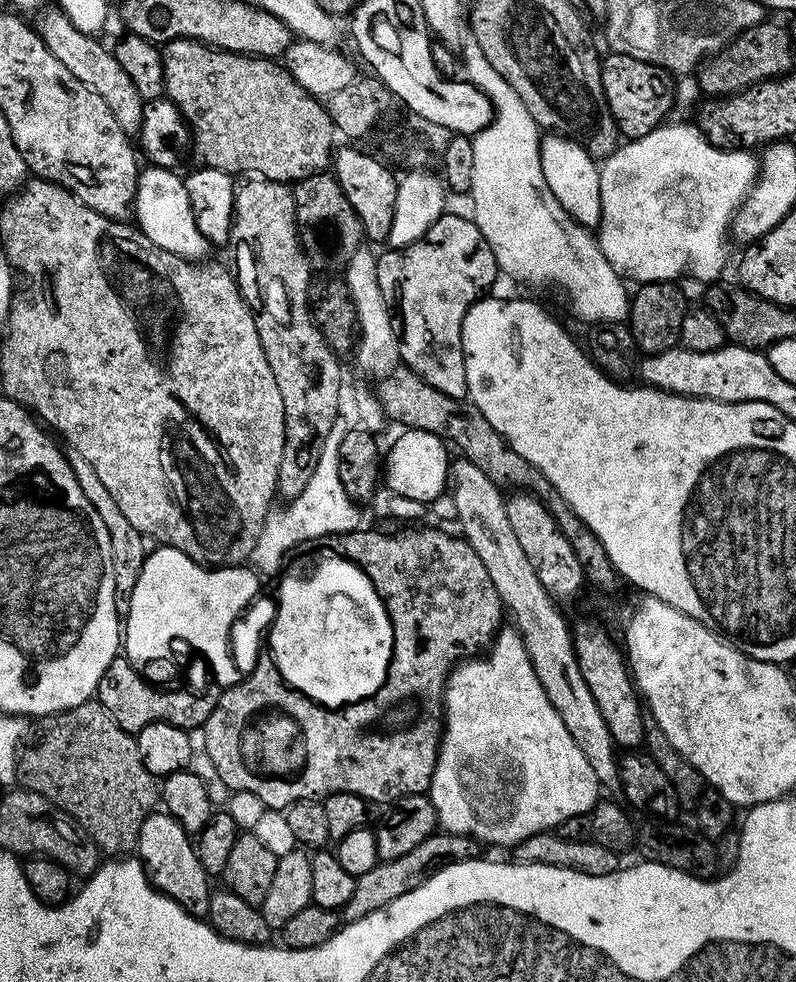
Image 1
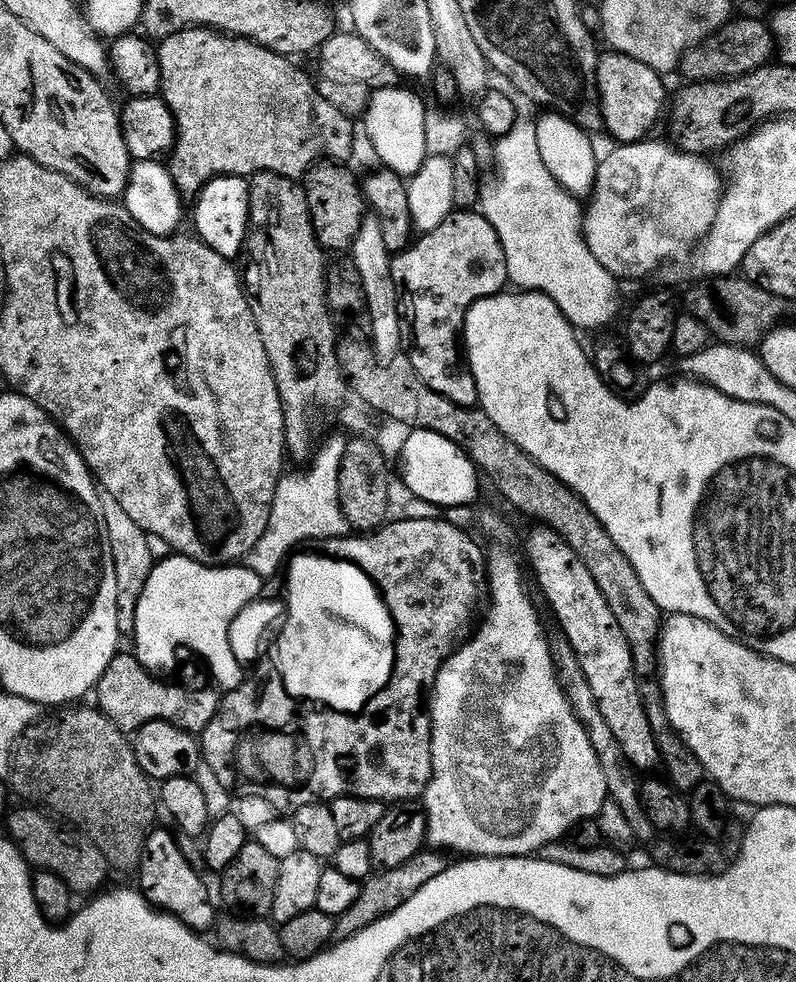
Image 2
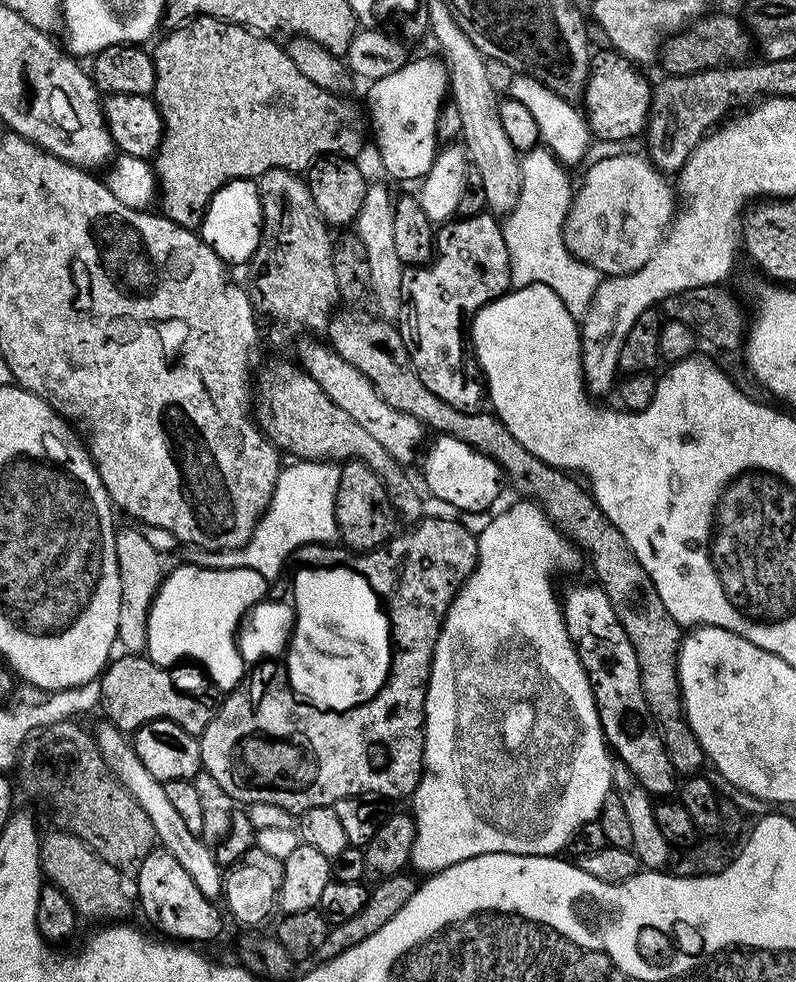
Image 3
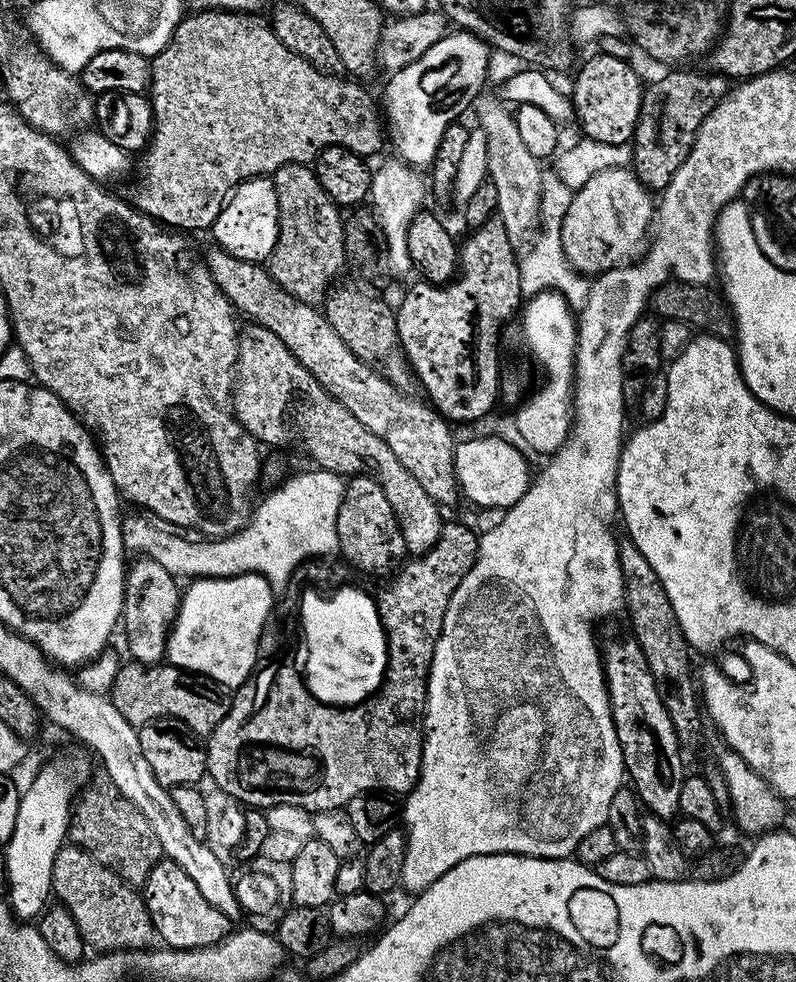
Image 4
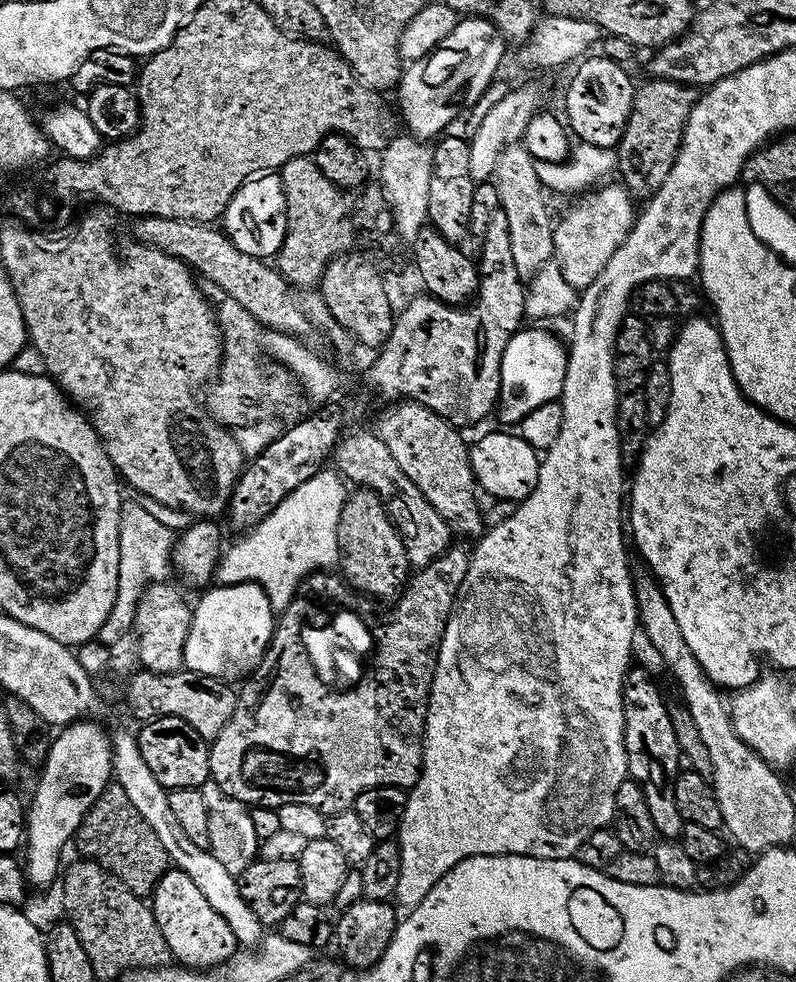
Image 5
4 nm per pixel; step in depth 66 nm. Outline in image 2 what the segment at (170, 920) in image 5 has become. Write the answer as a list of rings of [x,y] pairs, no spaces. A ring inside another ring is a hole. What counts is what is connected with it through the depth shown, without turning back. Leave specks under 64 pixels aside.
[[[160,826],[153,827],[142,850],[138,888],[153,908],[159,908],[162,912],[178,917],[187,928],[208,930],[216,922],[218,909],[212,905],[212,900],[208,897],[208,888],[191,863],[193,861],[180,849],[180,841],[176,836],[172,837]]]

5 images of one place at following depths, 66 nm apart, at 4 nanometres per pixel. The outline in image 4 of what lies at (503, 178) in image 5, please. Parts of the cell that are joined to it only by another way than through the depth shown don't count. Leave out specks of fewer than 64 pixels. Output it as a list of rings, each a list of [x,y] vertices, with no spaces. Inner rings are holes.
[[[499,99],[482,100],[479,101],[479,131],[484,137],[488,151],[487,179],[492,181],[497,191],[495,215],[502,218],[510,234],[510,242],[514,246],[520,246],[520,243],[524,239],[527,241],[538,228],[541,161],[534,154],[530,154],[530,150],[526,150],[526,142],[522,142],[522,134],[518,134],[515,115],[511,111],[507,112],[508,108]]]

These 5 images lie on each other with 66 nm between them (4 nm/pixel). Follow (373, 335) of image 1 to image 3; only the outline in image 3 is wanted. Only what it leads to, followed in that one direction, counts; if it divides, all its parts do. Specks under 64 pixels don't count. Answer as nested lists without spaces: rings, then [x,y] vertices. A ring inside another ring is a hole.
[[[376,182],[369,183],[366,198],[362,202],[362,210],[354,221],[354,231],[364,247],[364,259],[369,263],[369,282],[371,295],[376,302],[375,311],[383,319],[392,322],[402,312],[402,289],[406,279],[405,265],[398,258],[398,250],[394,242],[396,233],[396,208],[394,196]]]

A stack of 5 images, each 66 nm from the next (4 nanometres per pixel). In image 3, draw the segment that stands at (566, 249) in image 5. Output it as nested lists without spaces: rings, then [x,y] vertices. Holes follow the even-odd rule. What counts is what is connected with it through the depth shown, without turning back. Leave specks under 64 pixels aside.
[[[643,155],[637,156],[622,156],[622,157],[608,157],[602,158],[601,161],[594,161],[587,165],[588,173],[584,176],[584,185],[575,189],[572,197],[572,205],[568,211],[568,217],[564,223],[564,241],[568,249],[578,257],[582,262],[586,262],[590,266],[594,266],[594,270],[598,270],[605,277],[609,276],[625,276],[631,272],[638,271],[642,266],[646,266],[646,262],[652,256],[652,251],[658,247],[660,241],[666,235],[666,226],[671,225],[677,211],[678,211],[678,196],[672,188],[668,185],[669,177],[660,169],[652,165],[651,160],[645,158]]]

